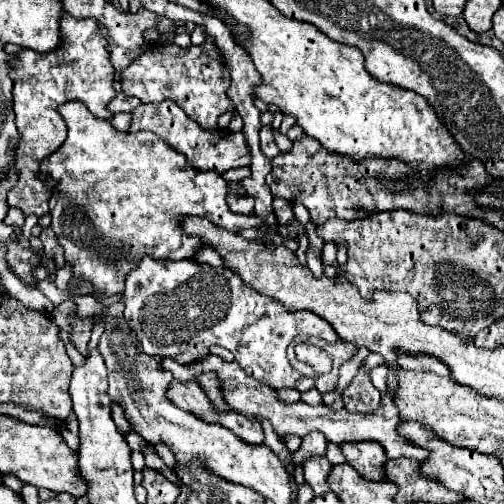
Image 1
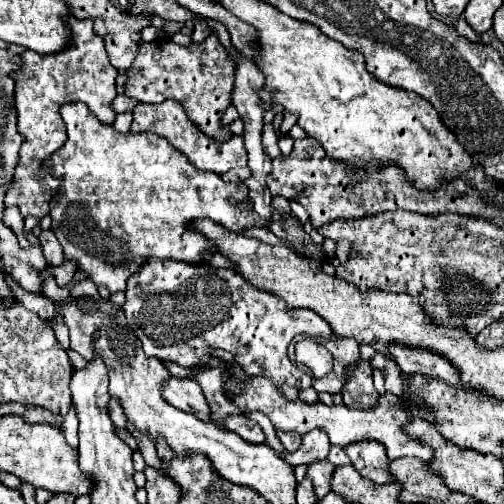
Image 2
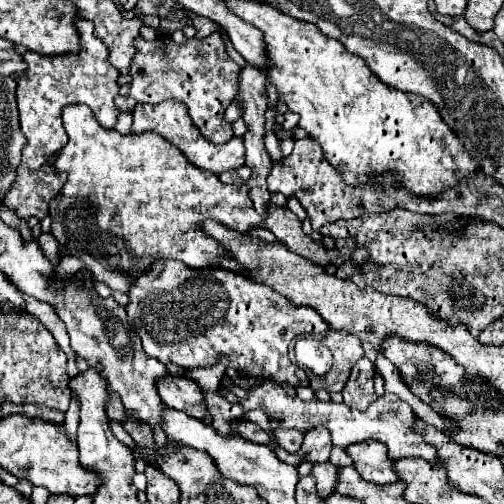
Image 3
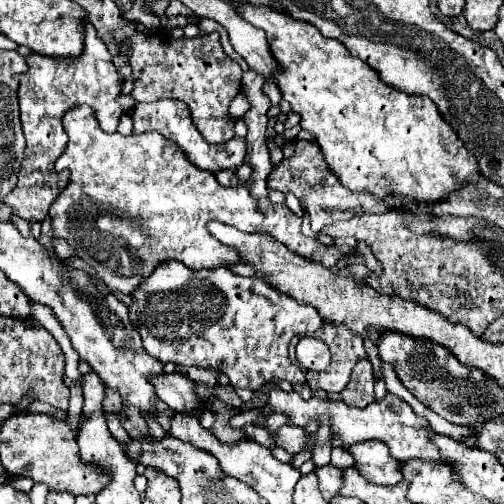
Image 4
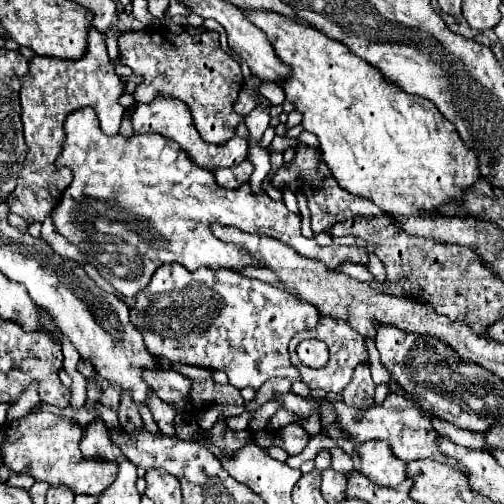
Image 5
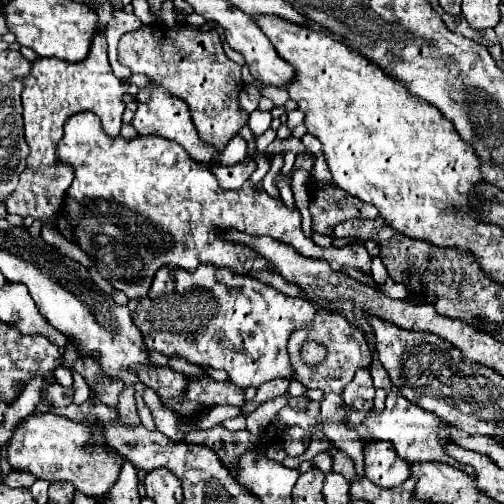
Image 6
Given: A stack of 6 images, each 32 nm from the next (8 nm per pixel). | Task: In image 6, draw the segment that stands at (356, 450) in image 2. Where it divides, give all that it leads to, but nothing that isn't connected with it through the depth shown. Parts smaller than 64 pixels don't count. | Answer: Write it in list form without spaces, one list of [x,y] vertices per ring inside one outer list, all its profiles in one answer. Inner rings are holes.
[[[376,440],[366,442],[362,454],[364,454],[364,474],[376,486],[394,488],[410,476],[408,462],[400,460],[390,444]]]

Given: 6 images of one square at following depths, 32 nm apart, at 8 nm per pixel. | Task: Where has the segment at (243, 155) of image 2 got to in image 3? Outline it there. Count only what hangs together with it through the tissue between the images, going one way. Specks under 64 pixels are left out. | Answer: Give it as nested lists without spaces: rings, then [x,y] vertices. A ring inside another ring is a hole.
[[[164,100],[160,104],[136,104],[134,112],[134,124],[132,124],[132,132],[140,134],[140,132],[156,132],[160,136],[164,136],[166,140],[170,140],[176,148],[180,148],[184,152],[184,156],[202,170],[210,170],[214,174],[222,174],[228,172],[236,166],[244,166],[246,164],[246,156],[244,156],[244,140],[234,136],[232,140],[224,142],[224,144],[214,144],[208,138],[202,136],[202,132],[192,124],[184,104],[180,104],[178,100]]]

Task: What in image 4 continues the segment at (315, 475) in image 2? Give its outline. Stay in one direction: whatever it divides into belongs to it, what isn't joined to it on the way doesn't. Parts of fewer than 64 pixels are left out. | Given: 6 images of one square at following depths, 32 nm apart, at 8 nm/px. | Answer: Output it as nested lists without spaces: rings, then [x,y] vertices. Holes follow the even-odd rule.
[[[332,464],[328,466],[316,466],[314,474],[318,476],[318,482],[320,482],[320,494],[324,496],[324,500],[332,500],[332,496],[338,496],[338,490],[340,490],[340,470],[334,468]]]

